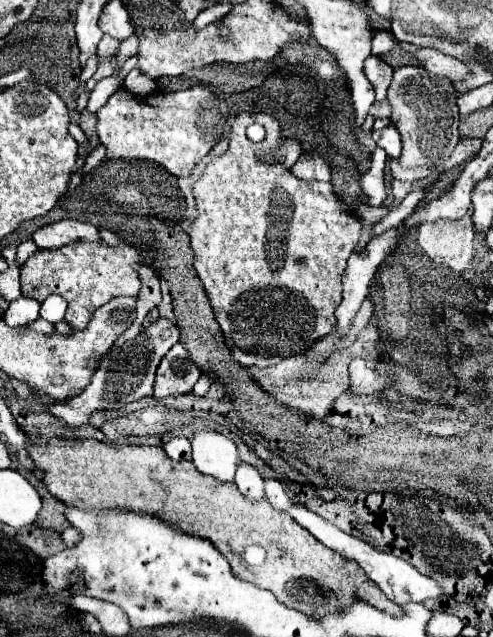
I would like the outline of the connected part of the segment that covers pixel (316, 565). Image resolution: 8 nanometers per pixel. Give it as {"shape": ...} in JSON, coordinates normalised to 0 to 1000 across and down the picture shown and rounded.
{"shape":[[[87,688],[87,700],[63,697],[63,710],[71,728],[87,735],[87,757],[95,769],[128,791],[164,801],[241,797],[294,804],[318,810],[331,819],[363,826],[371,838],[420,845],[460,876],[477,907],[550,926],[570,948],[606,958],[627,970],[655,970],[659,964],[688,961],[704,954],[716,942],[736,942],[797,967],[817,964],[817,954],[789,945],[781,932],[773,932],[773,926],[761,926],[757,914],[740,914],[740,901],[732,901],[732,892],[720,882],[696,882],[696,876],[680,863],[655,857],[586,807],[554,801],[542,785],[533,785],[529,791],[509,791],[501,782],[493,782],[477,760],[440,757],[436,750],[400,744],[400,738],[391,738],[391,725],[355,725],[339,719],[331,703],[323,700],[229,703],[197,691],[132,694],[116,688]]]}

